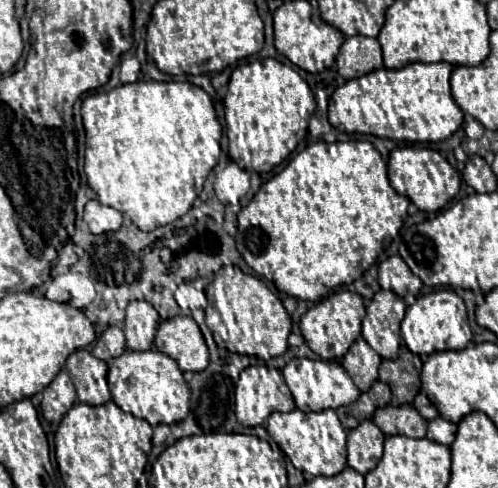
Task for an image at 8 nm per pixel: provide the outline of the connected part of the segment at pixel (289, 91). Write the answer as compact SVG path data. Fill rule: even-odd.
M259 58L233 70L225 96L226 135L229 156L249 172L271 172L305 138L309 118L315 112L315 96L307 82L275 58Z

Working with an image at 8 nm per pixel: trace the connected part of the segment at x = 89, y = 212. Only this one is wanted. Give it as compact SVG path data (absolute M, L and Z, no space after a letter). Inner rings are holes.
M89 200L85 204L83 220L87 222L87 226L93 234L115 232L121 228L121 212L111 206L103 206L99 200Z

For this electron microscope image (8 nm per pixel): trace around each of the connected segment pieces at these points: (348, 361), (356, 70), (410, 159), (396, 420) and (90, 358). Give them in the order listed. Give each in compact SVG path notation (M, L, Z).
M357 338L353 342L353 346L347 350L347 354L343 356L341 364L349 372L349 376L353 378L355 386L361 392L365 392L377 380L381 356L375 350L371 350L371 346L363 338Z
M361 34L345 38L337 54L337 66L339 66L339 74L345 80L359 78L363 74L369 74L371 70L383 68L379 42L375 38L367 38Z
M403 146L389 154L389 182L399 194L407 196L419 210L437 212L455 198L455 194L459 192L461 176L437 150L421 146Z
M383 406L375 410L371 418L383 434L403 434L409 438L423 438L427 432L427 420L415 410L415 406Z
M82 349L67 358L65 369L75 384L75 390L77 390L77 396L81 402L99 406L99 404L105 404L111 400L106 362L97 360L90 352Z

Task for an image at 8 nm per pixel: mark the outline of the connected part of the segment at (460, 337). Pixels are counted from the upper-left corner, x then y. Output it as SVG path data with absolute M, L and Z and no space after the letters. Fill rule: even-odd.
M449 288L423 294L411 304L401 322L401 338L413 354L433 354L441 350L463 350L471 342L467 310L463 300Z

